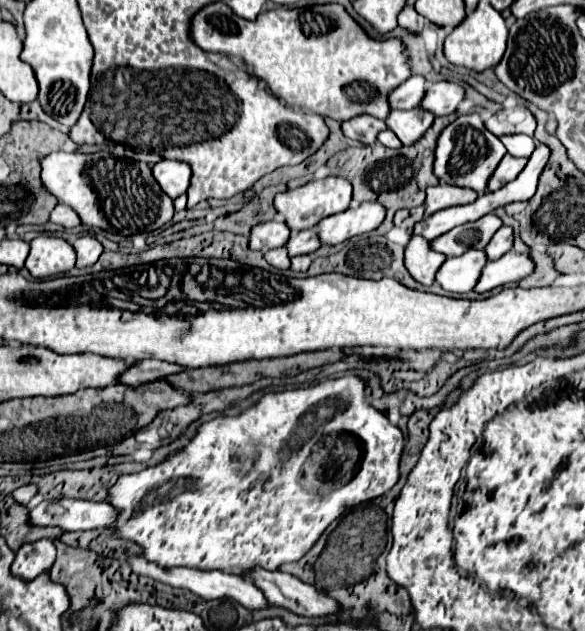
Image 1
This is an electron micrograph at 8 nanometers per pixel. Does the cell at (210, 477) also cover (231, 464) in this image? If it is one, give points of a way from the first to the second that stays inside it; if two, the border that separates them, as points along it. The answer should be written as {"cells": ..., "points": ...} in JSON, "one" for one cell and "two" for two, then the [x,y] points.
{"cells":"one","points":[[221,474]]}

